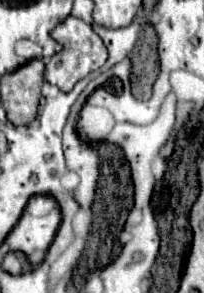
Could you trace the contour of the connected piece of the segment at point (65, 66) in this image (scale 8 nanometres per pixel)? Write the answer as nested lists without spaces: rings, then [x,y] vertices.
[[[69,16],[67,20],[63,20],[59,26],[55,26],[51,36],[57,38],[59,30],[71,30],[71,34],[63,34],[61,32],[61,42],[63,42],[63,50],[57,52],[55,56],[51,56],[49,60],[49,84],[59,86],[63,92],[69,92],[81,78],[85,78],[89,72],[99,70],[105,60],[107,60],[107,48],[103,44],[103,40],[93,32],[91,24]]]

